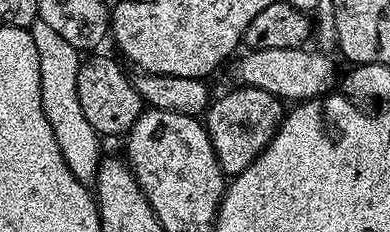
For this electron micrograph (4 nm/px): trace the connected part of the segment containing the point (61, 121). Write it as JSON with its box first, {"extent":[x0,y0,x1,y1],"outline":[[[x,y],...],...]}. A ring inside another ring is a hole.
{"extent":[30,18,102,185],"outline":[[[39,18],[30,29],[34,38],[34,50],[38,50],[38,70],[42,86],[42,110],[46,114],[46,122],[50,122],[50,130],[54,130],[56,148],[62,150],[62,158],[66,158],[66,166],[85,185],[91,185],[96,179],[96,171],[102,159],[100,133],[86,122],[86,114],[82,110],[82,102],[78,102],[78,70],[82,63],[81,53],[62,34],[58,34],[46,22]]]}

